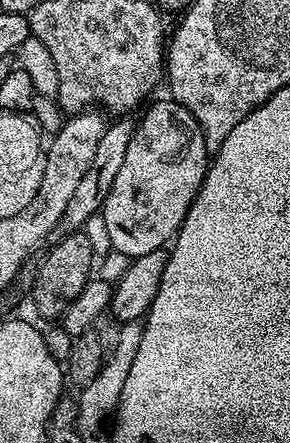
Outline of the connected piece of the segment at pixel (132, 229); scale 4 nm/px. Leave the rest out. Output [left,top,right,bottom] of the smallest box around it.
[102,99,210,259]

